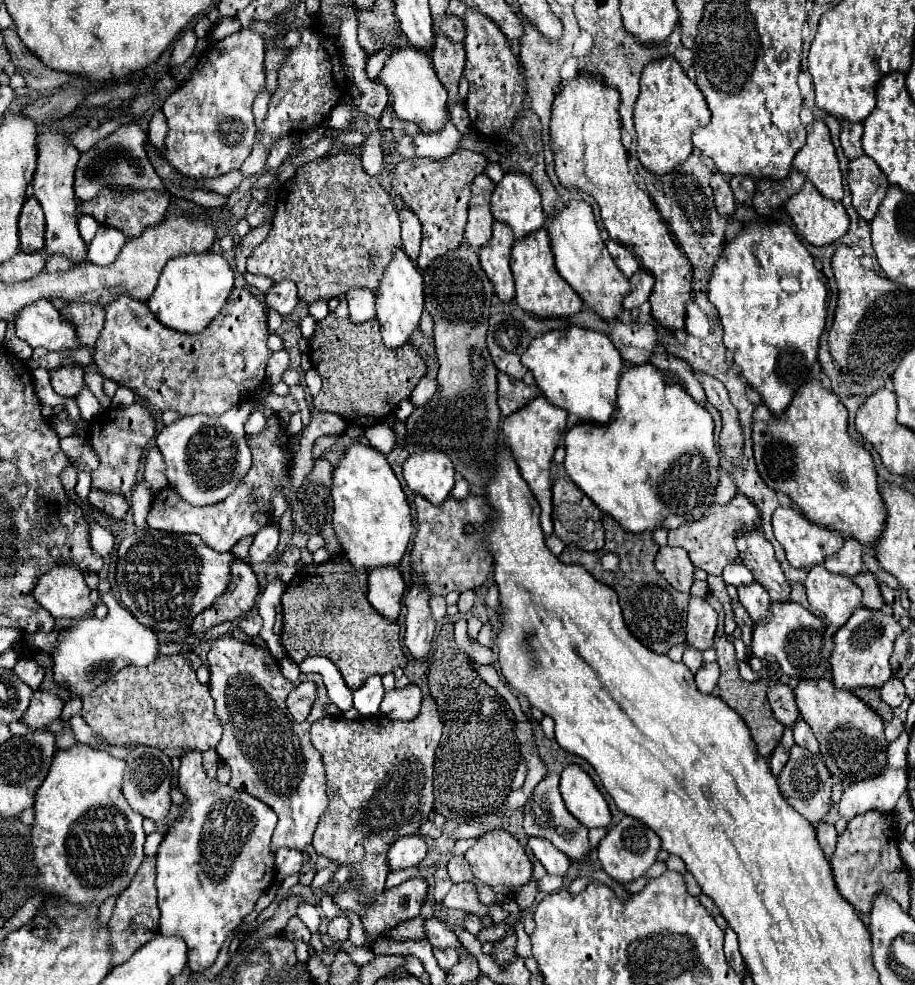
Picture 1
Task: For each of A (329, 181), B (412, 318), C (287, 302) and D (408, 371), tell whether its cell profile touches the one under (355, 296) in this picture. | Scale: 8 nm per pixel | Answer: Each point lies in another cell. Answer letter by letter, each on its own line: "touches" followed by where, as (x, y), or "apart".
A: touches (358, 287)
B: touches (374, 304)
C: apart
D: touches (349, 315)

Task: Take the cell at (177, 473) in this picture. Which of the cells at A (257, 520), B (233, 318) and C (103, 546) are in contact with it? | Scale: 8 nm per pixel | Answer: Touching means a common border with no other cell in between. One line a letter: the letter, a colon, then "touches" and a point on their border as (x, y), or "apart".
A: touches (224, 498)
B: touches (215, 415)
C: apart

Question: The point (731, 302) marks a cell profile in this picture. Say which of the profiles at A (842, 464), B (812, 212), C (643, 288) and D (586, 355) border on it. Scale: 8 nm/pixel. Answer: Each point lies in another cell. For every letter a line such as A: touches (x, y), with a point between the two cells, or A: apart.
A: touches (787, 405)
B: touches (797, 232)
C: apart
D: apart

